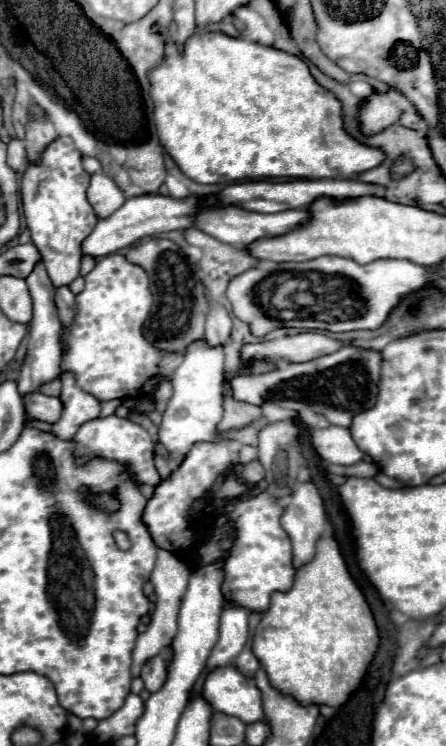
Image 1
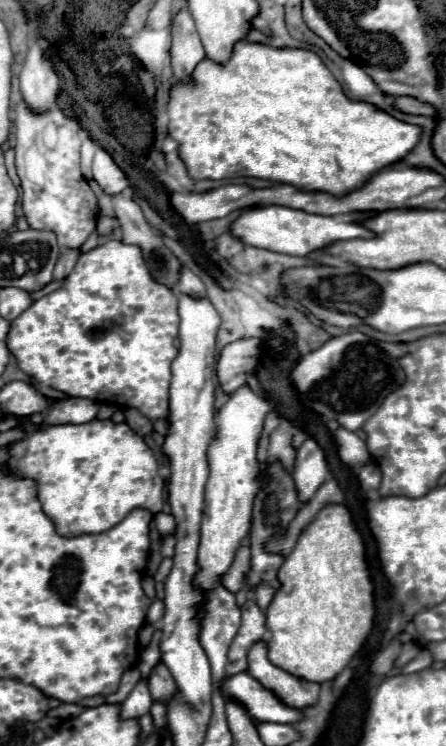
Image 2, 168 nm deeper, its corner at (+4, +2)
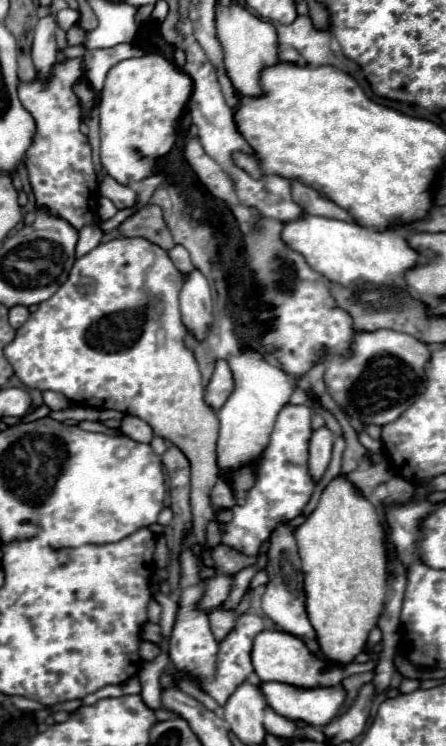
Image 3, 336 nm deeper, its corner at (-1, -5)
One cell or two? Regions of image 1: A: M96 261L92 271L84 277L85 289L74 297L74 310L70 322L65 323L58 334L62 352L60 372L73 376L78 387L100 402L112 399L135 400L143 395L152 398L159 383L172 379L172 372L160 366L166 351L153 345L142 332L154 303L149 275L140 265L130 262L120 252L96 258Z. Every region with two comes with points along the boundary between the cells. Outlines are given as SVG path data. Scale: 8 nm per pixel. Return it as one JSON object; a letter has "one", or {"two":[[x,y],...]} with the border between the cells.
{"A":"one"}

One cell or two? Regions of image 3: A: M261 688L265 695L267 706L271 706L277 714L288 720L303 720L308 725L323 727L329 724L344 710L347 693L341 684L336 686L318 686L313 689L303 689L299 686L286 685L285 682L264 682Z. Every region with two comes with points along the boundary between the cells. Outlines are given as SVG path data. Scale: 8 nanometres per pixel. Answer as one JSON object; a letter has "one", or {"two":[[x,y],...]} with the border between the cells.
{"A":"one"}

